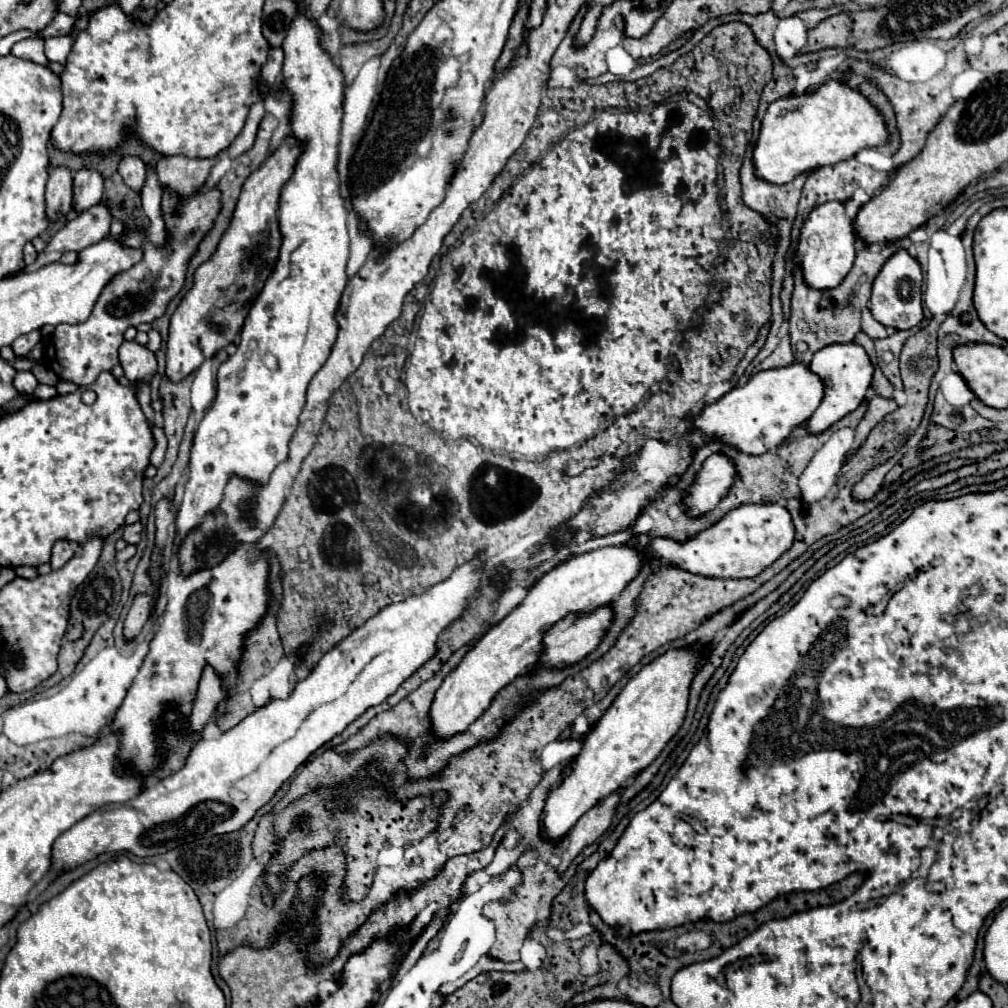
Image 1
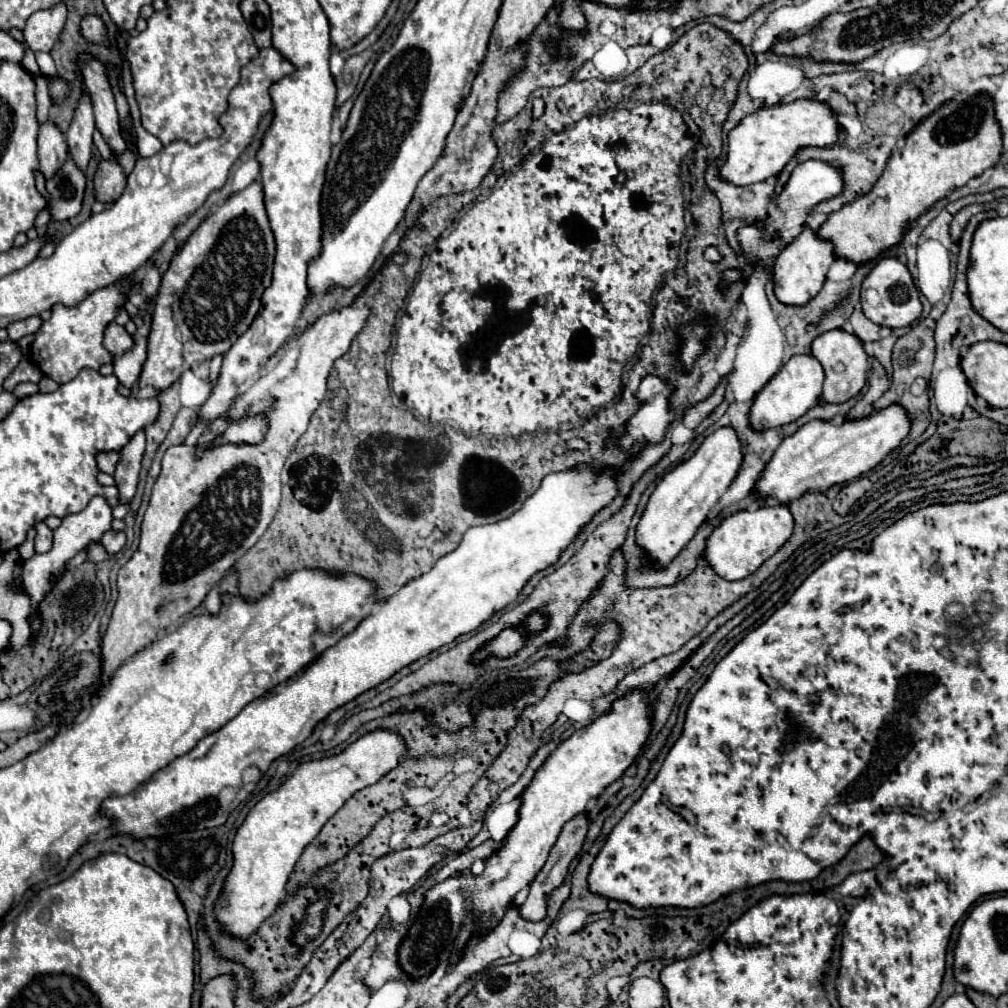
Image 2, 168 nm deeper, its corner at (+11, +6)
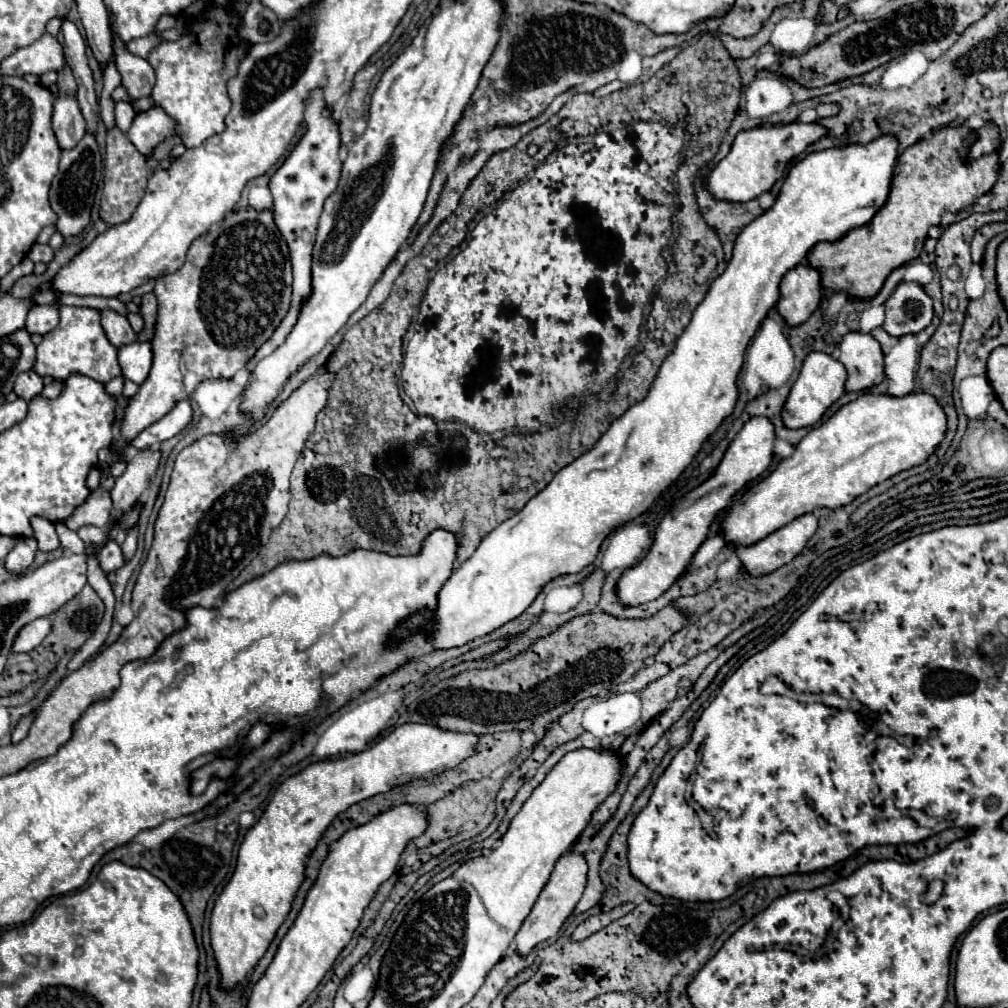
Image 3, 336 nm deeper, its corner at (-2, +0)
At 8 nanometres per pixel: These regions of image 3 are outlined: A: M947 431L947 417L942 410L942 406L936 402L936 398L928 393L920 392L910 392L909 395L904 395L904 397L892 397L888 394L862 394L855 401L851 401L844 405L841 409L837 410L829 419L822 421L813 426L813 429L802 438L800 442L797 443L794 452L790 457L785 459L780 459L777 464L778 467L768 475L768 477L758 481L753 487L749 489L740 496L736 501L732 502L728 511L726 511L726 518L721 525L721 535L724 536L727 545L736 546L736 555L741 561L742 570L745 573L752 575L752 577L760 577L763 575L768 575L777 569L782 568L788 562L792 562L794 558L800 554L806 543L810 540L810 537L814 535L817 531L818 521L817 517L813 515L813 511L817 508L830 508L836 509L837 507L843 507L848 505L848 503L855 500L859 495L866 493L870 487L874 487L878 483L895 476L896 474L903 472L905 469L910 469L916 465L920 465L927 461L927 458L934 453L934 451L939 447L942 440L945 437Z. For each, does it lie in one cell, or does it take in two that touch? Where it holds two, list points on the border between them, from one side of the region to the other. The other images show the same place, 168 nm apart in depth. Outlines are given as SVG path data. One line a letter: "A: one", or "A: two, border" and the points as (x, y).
A: two, border (812, 513), (808, 512), (794, 518), (751, 544), (736, 546)

